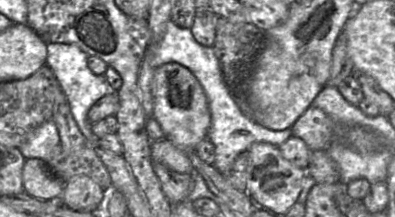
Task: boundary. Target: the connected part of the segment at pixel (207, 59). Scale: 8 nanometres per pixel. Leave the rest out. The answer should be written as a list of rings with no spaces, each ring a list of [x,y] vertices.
[[[169,20],[162,39],[151,48],[146,60],[154,69],[169,62],[179,63],[188,68],[199,81],[207,97],[211,114],[208,139],[215,147],[213,166],[222,175],[226,176],[232,172],[236,158],[247,152],[252,144],[267,143],[278,147],[292,137],[291,128],[282,131],[266,129],[244,115],[223,80],[213,48],[200,45],[190,29],[181,28]]]

